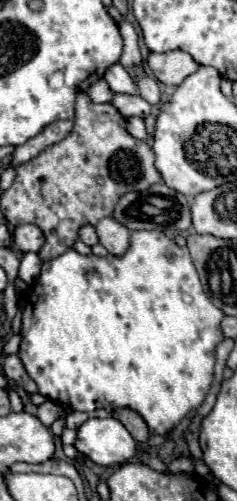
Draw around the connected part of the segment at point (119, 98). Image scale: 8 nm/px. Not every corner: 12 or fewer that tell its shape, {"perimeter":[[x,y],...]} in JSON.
{"perimeter":[[116,93],[110,101],[124,117],[150,113],[140,95]]}

